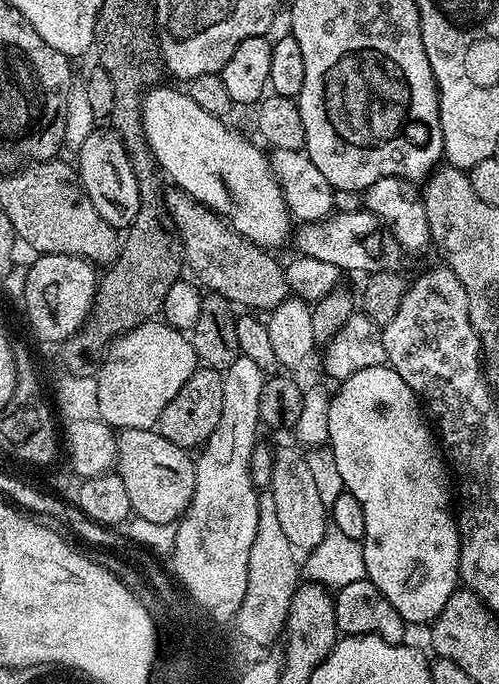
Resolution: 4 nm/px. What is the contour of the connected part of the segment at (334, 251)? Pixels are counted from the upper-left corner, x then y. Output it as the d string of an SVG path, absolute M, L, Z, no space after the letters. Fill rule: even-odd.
M370 211L336 212L327 220L304 222L295 229L295 251L302 256L313 256L321 262L331 262L338 266L341 273L364 272L395 272L401 266L400 243L392 237L391 231L381 224L378 217Z

